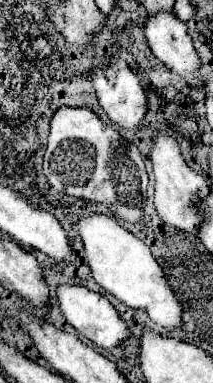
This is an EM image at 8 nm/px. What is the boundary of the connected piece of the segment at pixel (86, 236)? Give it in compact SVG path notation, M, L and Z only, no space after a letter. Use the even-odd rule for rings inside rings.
M91 214L75 222L79 238L83 240L85 260L91 268L95 282L113 294L117 300L125 302L131 308L141 308L149 314L153 322L169 330L177 328L181 322L181 304L173 296L171 286L167 284L161 266L151 256L149 248L125 230L115 218L105 214Z

